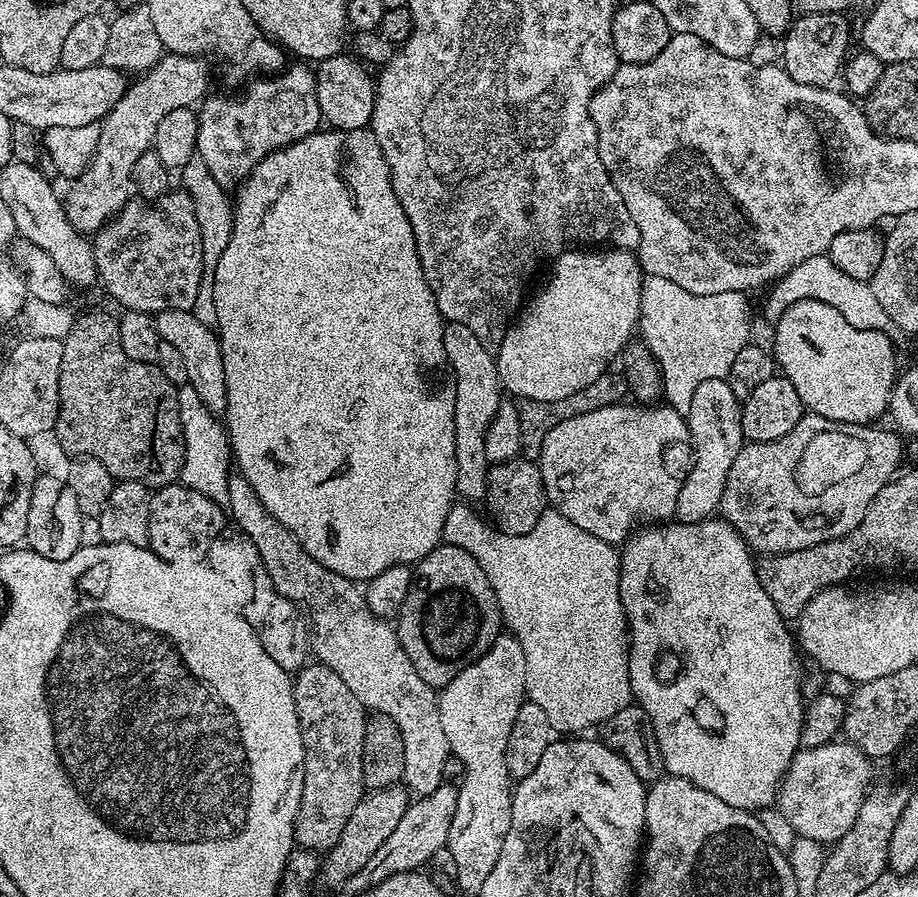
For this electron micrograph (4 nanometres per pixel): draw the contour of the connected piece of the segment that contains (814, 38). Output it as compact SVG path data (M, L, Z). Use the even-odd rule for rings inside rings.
M806 12L797 15L792 21L791 27L782 37L782 67L794 82L802 82L802 86L814 86L815 88L827 88L833 82L832 79L841 75L845 67L848 50L848 24L841 13L834 14L814 14Z

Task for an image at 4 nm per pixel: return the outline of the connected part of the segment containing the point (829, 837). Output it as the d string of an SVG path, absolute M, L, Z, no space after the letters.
M847 742L823 744L821 748L801 747L790 762L784 779L780 781L778 809L786 816L797 837L813 839L823 846L832 846L854 826L865 797L870 792L868 783L872 780L872 768L874 764L868 759L868 755Z

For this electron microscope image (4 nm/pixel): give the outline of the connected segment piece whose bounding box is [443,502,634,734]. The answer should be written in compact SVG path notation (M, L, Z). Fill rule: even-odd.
M468 502L453 503L450 514L446 514L443 543L453 544L474 554L478 566L482 566L482 570L486 570L486 578L490 578L490 586L498 598L503 623L511 635L518 638L518 642L522 646L522 654L526 654L524 691L527 699L544 711L546 718L550 721L550 726L554 726L557 734L584 734L587 733L584 732L587 728L592 728L595 724L596 727L603 725L605 720L618 714L618 710L622 710L634 700L630 686L630 666L628 665L628 645L630 643L628 619L620 597L620 552L613 545L602 542L602 538L594 538L594 534L590 534L590 530L582 530L582 526L574 526L574 522L570 522L570 518L566 518L561 512L555 510L545 510L542 518L538 518L538 526L534 526L534 530L530 530L530 534L508 536L486 520L484 522L472 508L475 507Z

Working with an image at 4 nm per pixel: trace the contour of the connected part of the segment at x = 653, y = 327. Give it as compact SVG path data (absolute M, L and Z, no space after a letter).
M645 275L638 325L645 347L657 363L665 403L685 416L701 383L726 378L735 355L750 342L749 297L742 292L698 295L676 282Z

